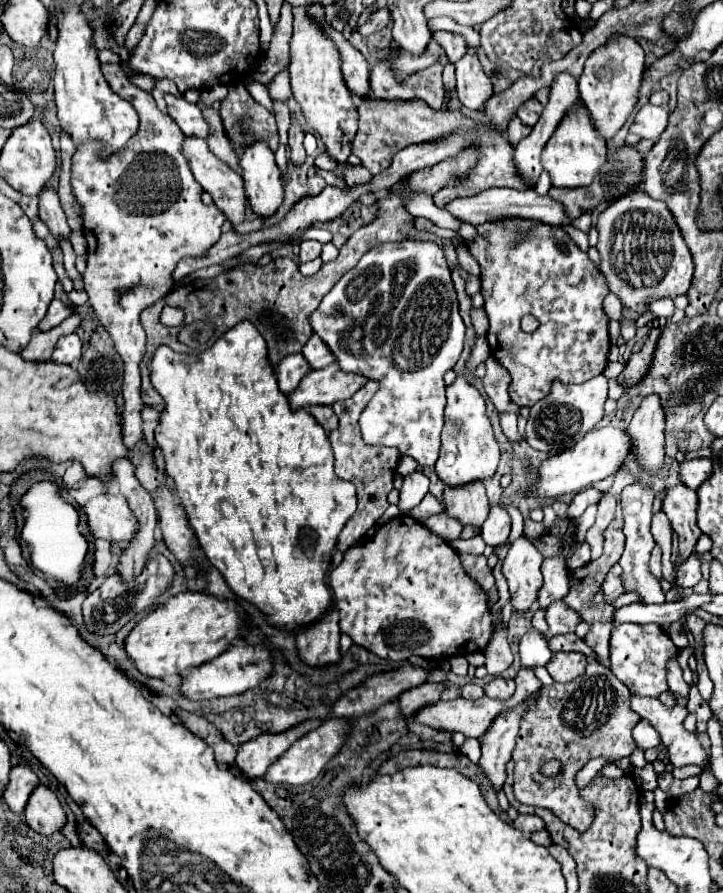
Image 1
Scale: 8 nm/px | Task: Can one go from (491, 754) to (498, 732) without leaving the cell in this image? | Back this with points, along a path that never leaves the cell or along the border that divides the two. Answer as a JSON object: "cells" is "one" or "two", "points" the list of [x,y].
{"cells":"one","points":[[496,743]]}

